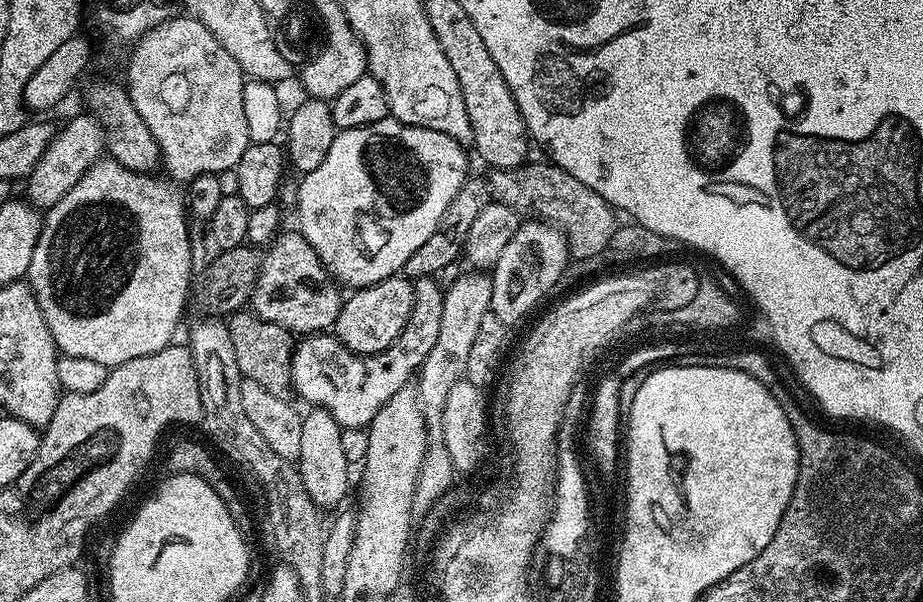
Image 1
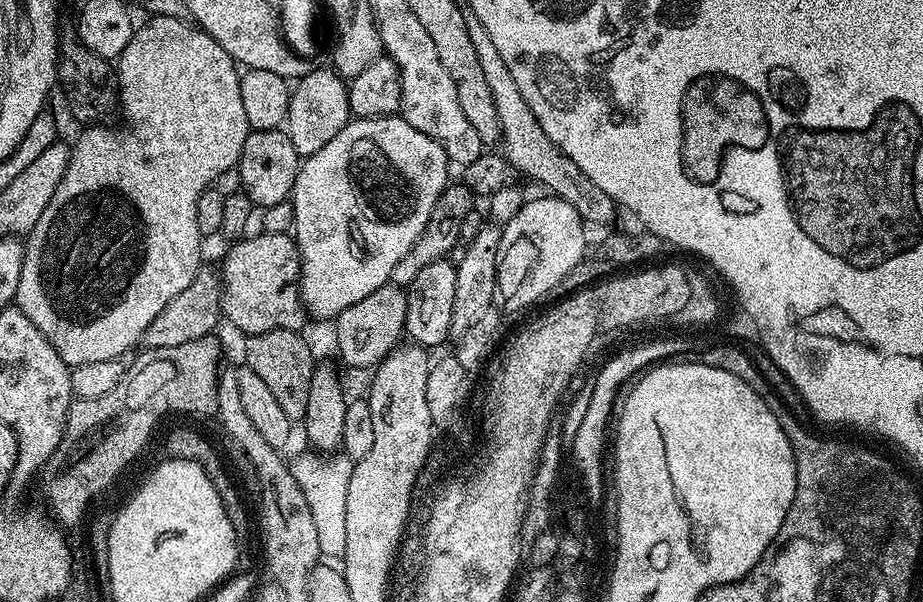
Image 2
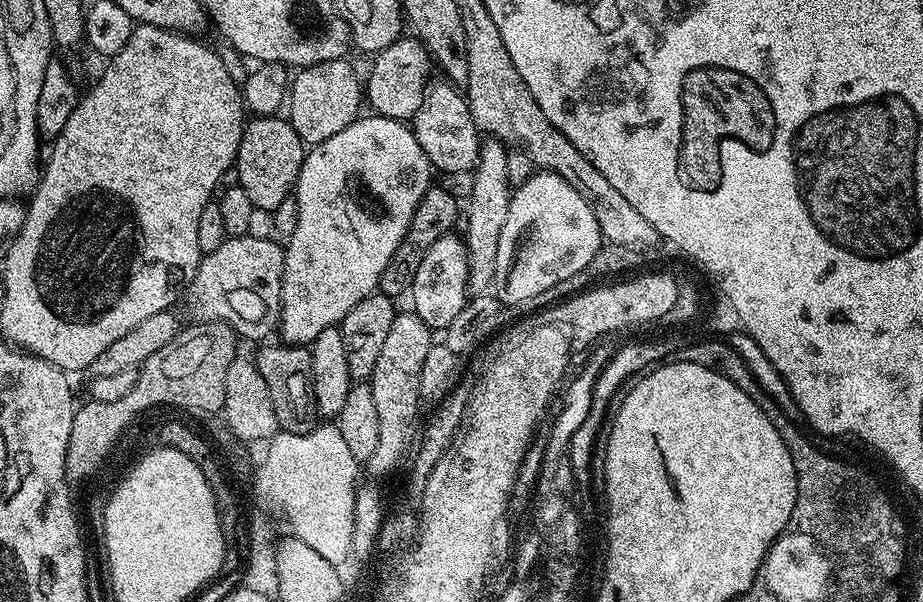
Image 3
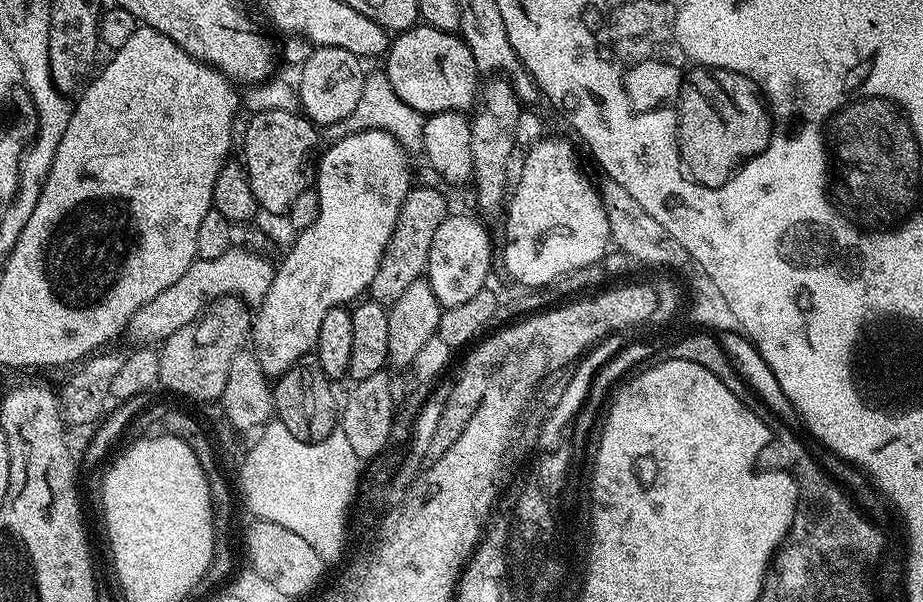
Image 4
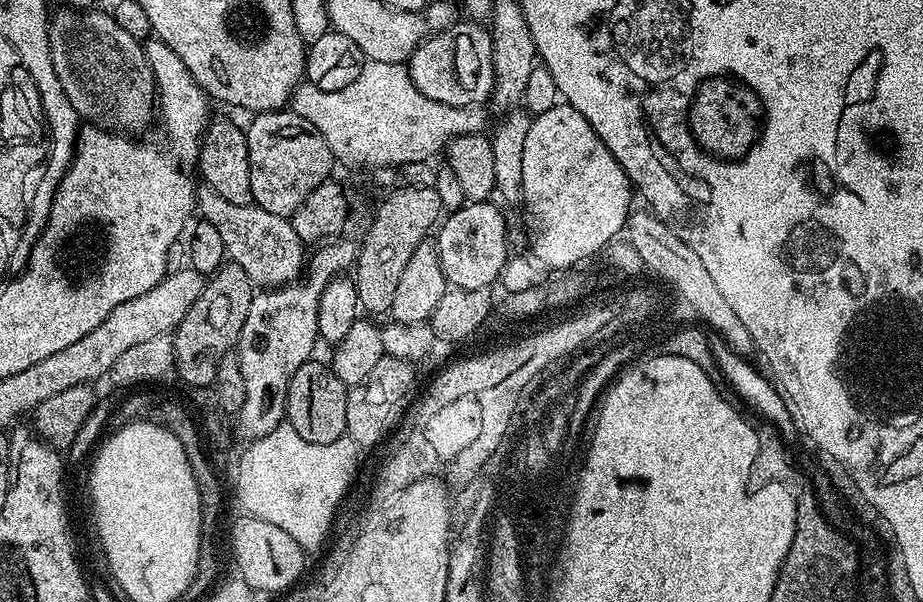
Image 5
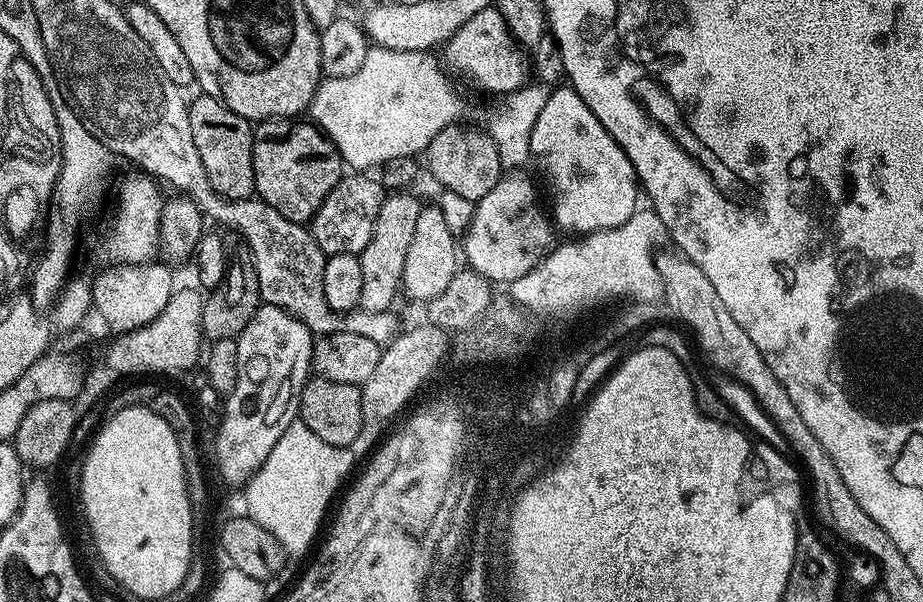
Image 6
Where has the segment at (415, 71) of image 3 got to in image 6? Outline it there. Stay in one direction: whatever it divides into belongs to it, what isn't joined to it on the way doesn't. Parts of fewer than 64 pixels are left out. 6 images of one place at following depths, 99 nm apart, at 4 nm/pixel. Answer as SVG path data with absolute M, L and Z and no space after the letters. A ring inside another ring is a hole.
M489 6L474 14L474 18L470 18L470 22L466 22L466 26L459 28L443 45L442 64L453 77L461 76L477 84L484 92L509 94L529 83L530 64L526 56L524 60L523 54L500 11L495 6Z

